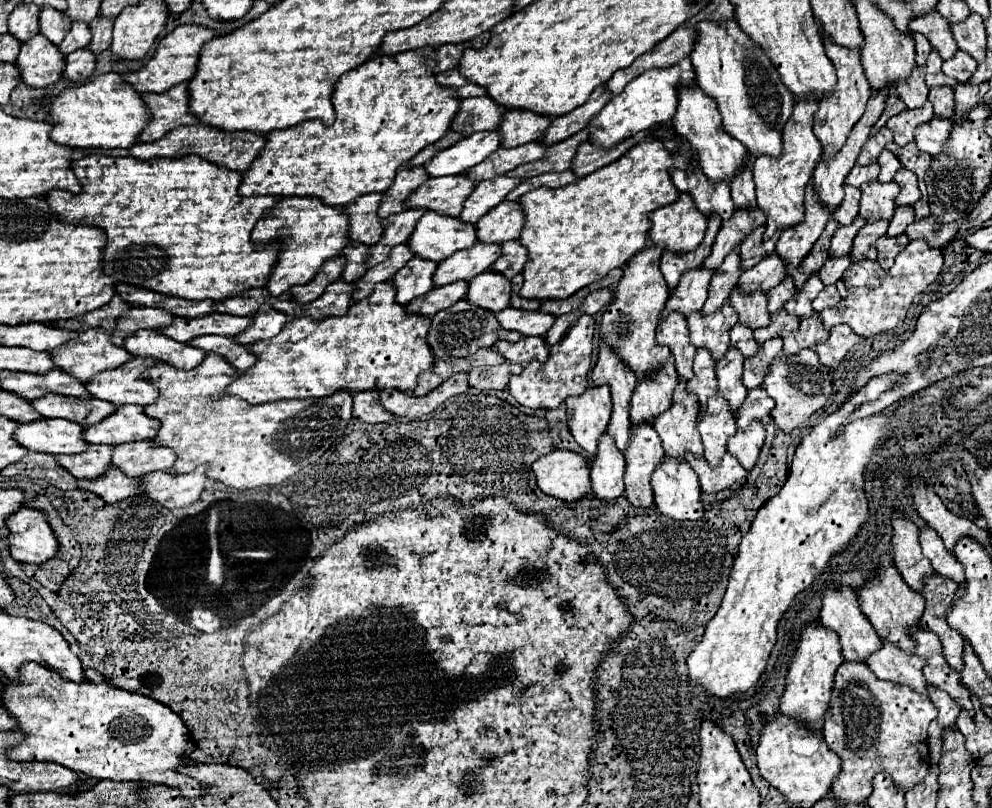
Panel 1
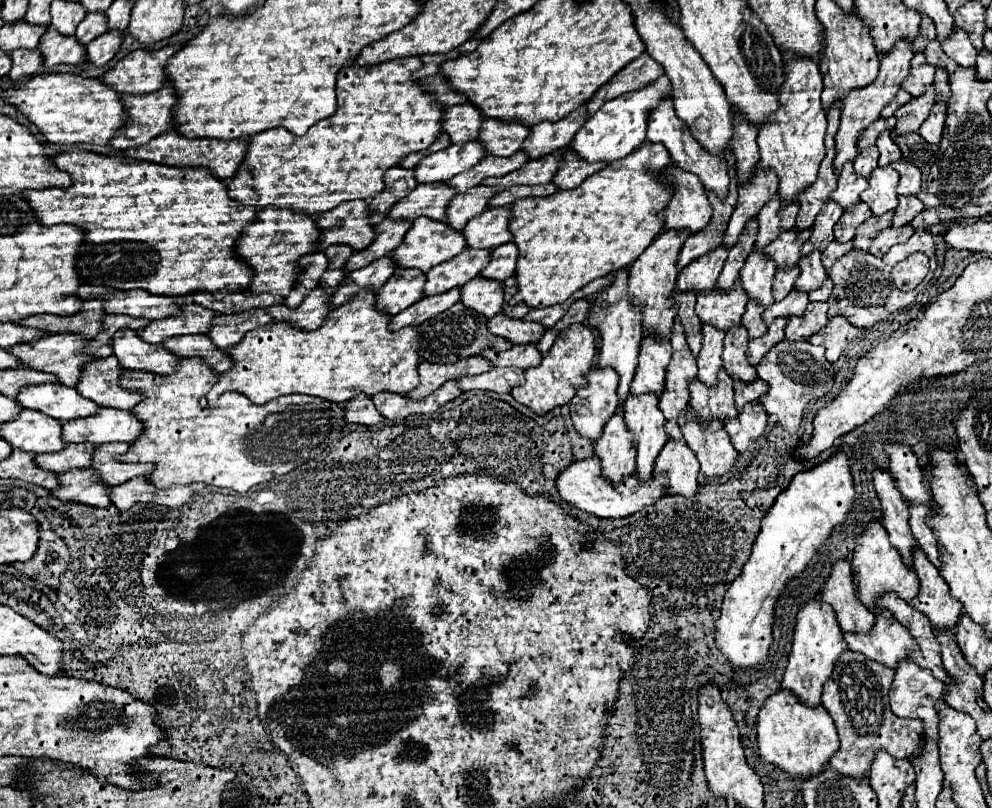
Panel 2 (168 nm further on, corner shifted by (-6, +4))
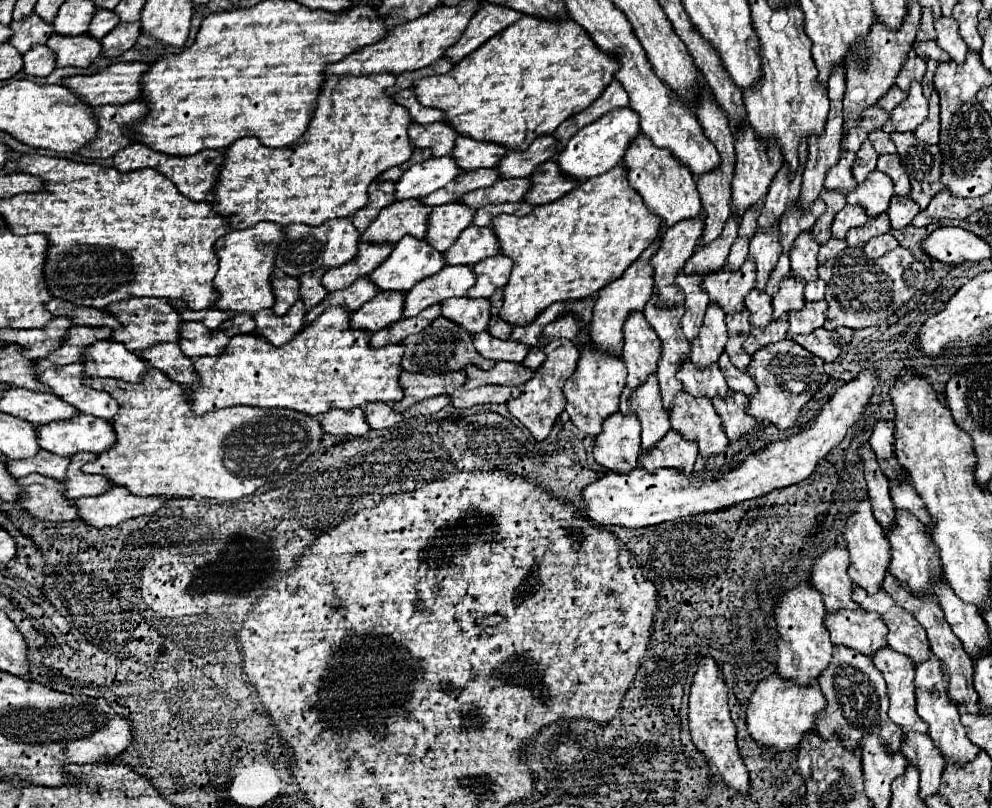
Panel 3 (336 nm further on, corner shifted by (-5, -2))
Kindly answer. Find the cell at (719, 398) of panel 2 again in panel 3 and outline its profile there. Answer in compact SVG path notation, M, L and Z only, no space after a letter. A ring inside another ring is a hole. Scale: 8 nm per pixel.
M684 359L684 365L680 365L680 371L678 371L678 379L684 383L684 389L694 397L696 395L706 395L706 397L728 395L728 385L716 363L714 367L694 367L690 359Z

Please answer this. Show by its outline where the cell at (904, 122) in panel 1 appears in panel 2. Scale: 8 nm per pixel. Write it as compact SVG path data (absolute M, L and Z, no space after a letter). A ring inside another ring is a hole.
M929 87L927 93L923 93L921 97L911 99L907 105L901 105L895 111L895 119L897 119L895 131L899 135L907 135L907 133L919 131L923 121L929 117L933 105L935 105L935 91L933 91L933 87Z

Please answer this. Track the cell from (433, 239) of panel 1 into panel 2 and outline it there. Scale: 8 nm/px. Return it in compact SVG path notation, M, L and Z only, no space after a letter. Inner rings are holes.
M419 217L391 255L395 255L395 261L401 267L417 267L427 273L431 267L459 255L465 247L467 241L461 231L443 221Z

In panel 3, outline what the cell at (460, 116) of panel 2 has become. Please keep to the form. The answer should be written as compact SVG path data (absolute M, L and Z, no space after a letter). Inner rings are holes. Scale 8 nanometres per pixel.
M444 121L430 123L430 125L410 125L408 129L410 143L420 149L430 149L432 157L450 155L454 149L454 141L458 133Z

